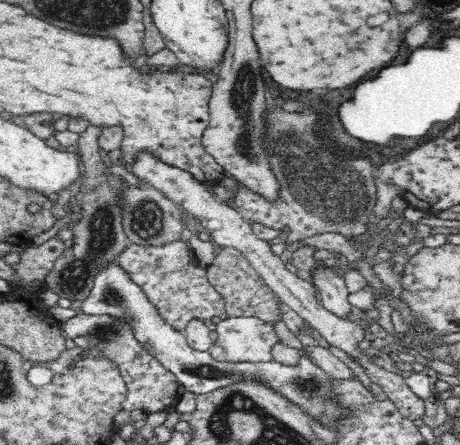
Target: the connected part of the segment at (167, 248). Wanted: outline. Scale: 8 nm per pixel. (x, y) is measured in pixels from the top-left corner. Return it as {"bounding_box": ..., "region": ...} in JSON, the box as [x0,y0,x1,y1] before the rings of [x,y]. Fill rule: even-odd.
{"bounding_box":[115,240,227,330],"region":[[[180,240],[162,245],[131,242],[115,259],[131,273],[134,282],[146,290],[146,296],[158,307],[165,320],[180,330],[194,317],[208,319],[227,313],[226,299],[222,292],[218,292],[218,289],[210,284],[207,271],[195,265],[189,244]]]}

